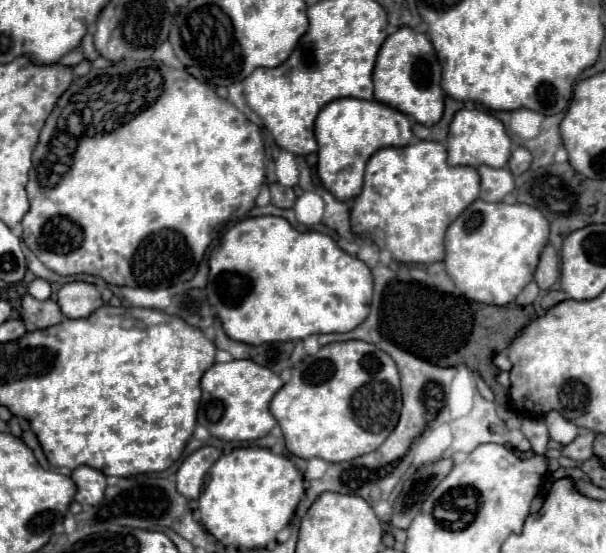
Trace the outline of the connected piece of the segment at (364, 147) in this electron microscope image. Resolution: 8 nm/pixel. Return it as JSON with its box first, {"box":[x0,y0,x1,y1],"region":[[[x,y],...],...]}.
{"box":[314,99,412,201],"region":[[[336,99],[316,117],[314,135],[318,141],[318,177],[324,187],[340,201],[354,199],[362,191],[366,161],[382,147],[404,147],[412,141],[412,123],[408,115],[378,101]]]}

